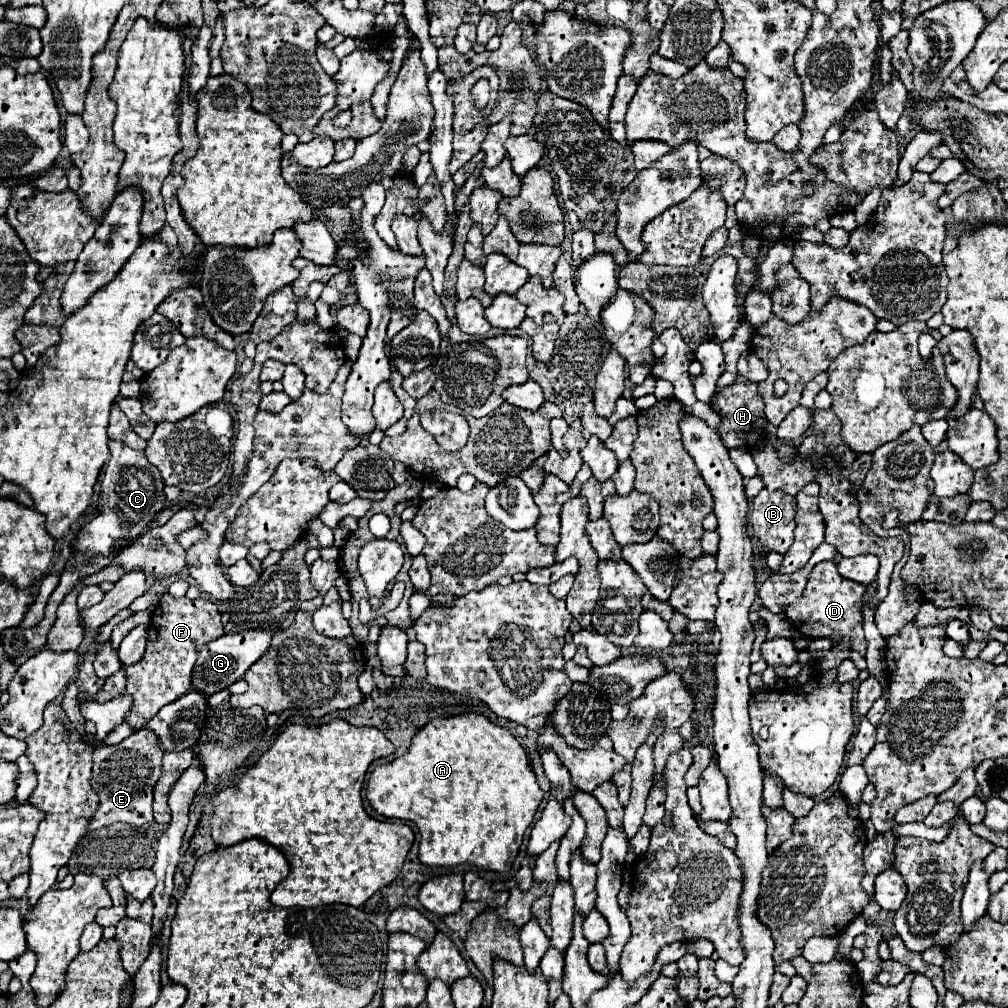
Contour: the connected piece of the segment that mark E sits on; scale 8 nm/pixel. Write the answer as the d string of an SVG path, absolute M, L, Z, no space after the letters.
M140 728L138 732L124 738L116 746L94 746L92 788L100 796L100 802L92 822L88 822L88 832L98 830L102 826L110 826L118 820L132 826L142 826L154 820L152 818L152 790L160 778L162 756L164 756L164 750L160 746L160 740L148 728L144 730Z

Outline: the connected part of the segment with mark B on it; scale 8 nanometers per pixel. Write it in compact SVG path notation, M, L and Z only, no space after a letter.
M766 488L758 492L752 500L752 528L762 544L762 554L758 556L756 572L766 570L766 556L770 552L786 554L794 542L794 514L796 500L784 492L768 492Z

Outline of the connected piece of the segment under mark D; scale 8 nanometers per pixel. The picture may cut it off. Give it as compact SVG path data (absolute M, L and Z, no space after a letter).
M820 562L812 568L802 596L786 608L786 616L790 618L794 628L798 628L798 632L808 638L832 638L834 632L840 632L842 636L840 642L850 642L852 650L864 656L866 654L866 640L862 636L862 596L864 594L866 594L866 586L842 578L836 572L834 562Z

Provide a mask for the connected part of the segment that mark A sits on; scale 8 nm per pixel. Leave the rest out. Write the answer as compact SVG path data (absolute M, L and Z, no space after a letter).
M460 714L430 720L412 738L412 746L404 756L376 766L368 780L366 796L378 814L416 822L422 836L418 852L422 864L458 866L470 862L478 868L506 874L544 792L538 786L526 750L506 728L492 724L482 714Z

